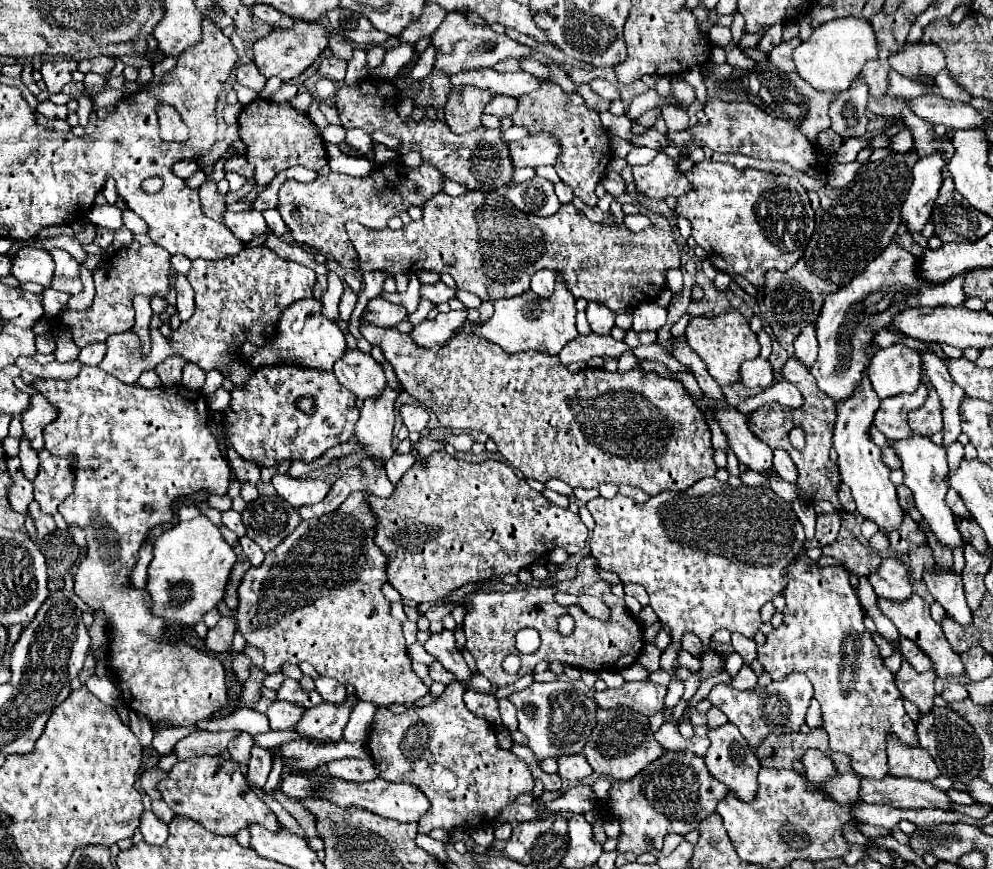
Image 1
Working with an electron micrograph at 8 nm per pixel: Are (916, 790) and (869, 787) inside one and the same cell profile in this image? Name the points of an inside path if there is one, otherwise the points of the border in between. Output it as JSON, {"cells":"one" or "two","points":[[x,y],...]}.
{"cells":"one","points":[[872,783]]}

